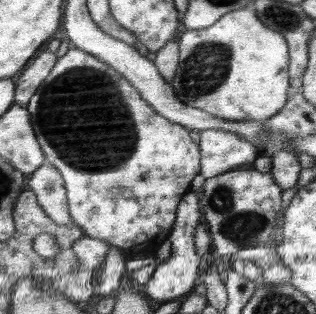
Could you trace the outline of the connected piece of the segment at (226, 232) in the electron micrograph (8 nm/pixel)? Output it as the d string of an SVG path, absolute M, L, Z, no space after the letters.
M243 167L240 170L232 170L219 176L206 179L199 192L199 205L203 216L203 223L211 238L214 252L220 254L227 261L227 257L238 252L244 246L254 244L267 244L274 234L274 228L279 225L280 214L286 205L284 191L275 183L269 173L253 170L251 167Z

